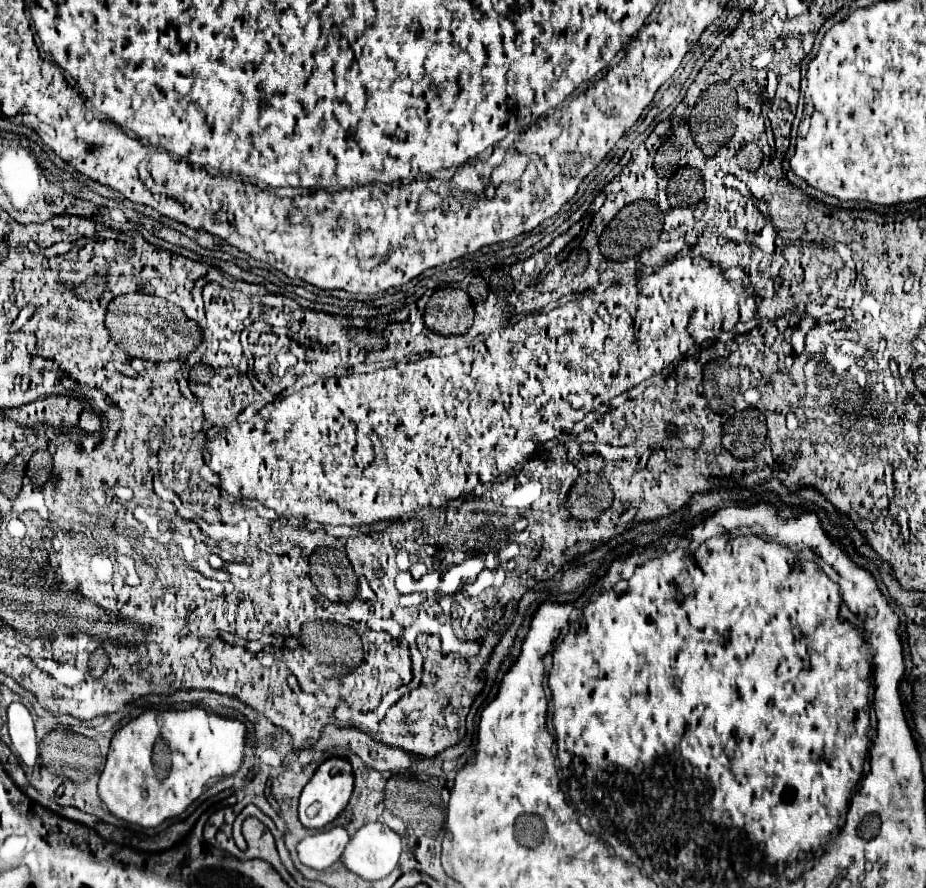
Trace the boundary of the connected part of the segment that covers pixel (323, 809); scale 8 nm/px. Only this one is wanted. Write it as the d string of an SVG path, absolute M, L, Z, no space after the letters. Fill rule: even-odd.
M330 758L324 764L320 764L320 768L310 778L310 782L306 784L306 788L302 790L302 796L300 796L298 814L300 814L302 826L318 830L318 828L324 828L326 824L330 824L346 808L346 804L352 796L352 790L354 790L354 774L352 774L352 766L348 764L348 760Z

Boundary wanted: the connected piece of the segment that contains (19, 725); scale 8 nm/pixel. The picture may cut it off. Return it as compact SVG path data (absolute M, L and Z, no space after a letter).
M20 702L10 704L8 730L10 730L10 740L16 748L16 752L20 754L22 762L26 766L34 766L38 760L38 742L36 742L32 716L24 704L20 704Z

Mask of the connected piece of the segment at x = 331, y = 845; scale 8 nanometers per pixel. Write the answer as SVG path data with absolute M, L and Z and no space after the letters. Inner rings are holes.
M334 826L314 836L306 836L296 848L298 858L304 866L310 866L314 870L326 870L334 862L338 862L348 840L350 836L342 826Z

